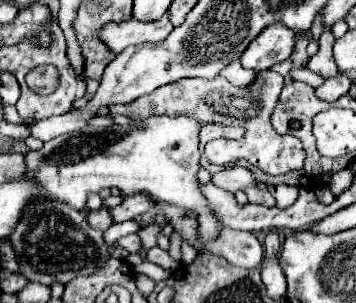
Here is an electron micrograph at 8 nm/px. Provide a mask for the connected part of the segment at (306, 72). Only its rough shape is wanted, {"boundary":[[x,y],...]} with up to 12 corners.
{"boundary":[[306,67],[292,71],[292,77],[312,89],[324,83],[320,75]]}

